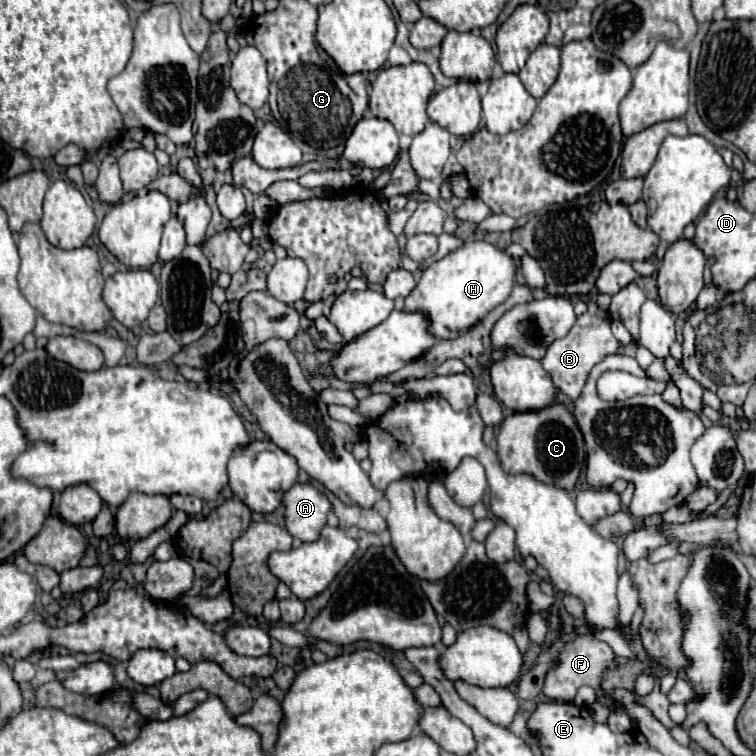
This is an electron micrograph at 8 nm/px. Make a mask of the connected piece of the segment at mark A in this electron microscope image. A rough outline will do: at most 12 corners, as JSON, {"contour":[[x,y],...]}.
{"contour":[[310,483],[282,495],[286,529],[316,541],[330,513],[328,497]]}

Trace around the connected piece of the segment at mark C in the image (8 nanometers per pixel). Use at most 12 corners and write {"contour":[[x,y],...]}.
{"contour":[[562,403],[510,413],[496,453],[506,473],[574,489],[586,457]]}

